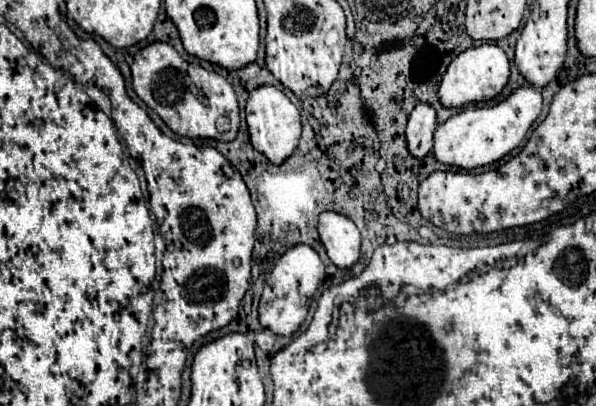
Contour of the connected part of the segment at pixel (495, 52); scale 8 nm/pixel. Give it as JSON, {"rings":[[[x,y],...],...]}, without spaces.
{"rings":[[[483,43],[479,47],[471,47],[459,53],[447,67],[443,81],[439,85],[439,101],[445,107],[461,107],[465,103],[489,101],[497,97],[497,93],[507,85],[509,75],[511,75],[509,59],[501,47],[497,47],[495,43]]]}

